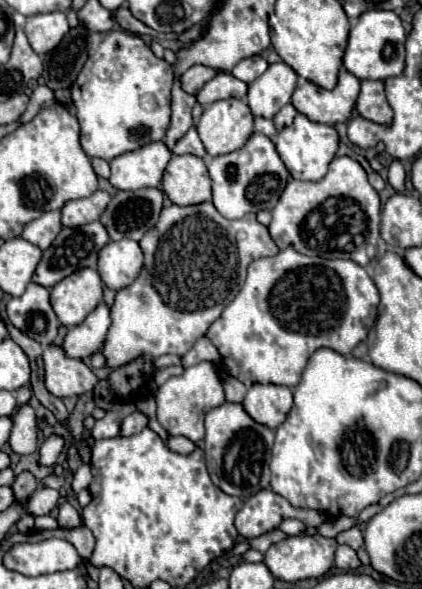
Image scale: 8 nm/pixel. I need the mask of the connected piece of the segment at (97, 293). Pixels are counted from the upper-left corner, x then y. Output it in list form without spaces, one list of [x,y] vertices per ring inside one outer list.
[[[82,269],[56,283],[50,291],[50,303],[60,323],[76,327],[102,301],[104,283],[96,269]]]

